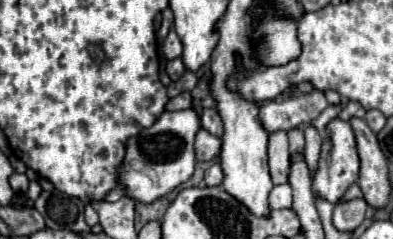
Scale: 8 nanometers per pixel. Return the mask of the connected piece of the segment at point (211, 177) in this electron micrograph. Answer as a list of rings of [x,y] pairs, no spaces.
[[[214,163],[214,165],[206,171],[206,175],[204,175],[204,183],[206,183],[208,187],[220,185],[222,179],[224,179],[224,175],[222,175],[222,167],[220,167],[220,163]]]

